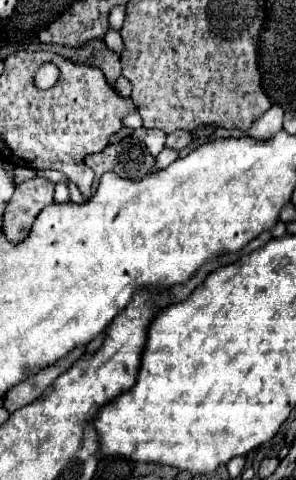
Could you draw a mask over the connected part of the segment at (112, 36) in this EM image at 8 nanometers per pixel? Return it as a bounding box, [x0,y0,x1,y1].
[104,30,124,56]

